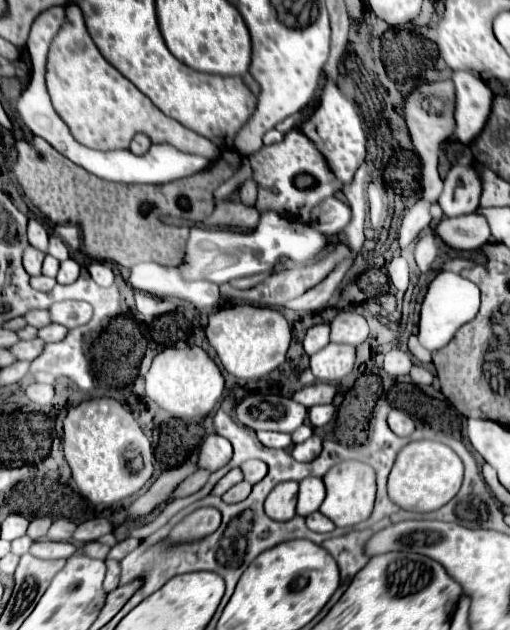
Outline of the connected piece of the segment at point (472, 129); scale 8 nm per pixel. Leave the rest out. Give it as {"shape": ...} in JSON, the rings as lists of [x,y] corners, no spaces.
{"shape":[[[467,71],[453,73],[453,83],[457,89],[455,105],[455,139],[469,145],[485,127],[491,113],[493,91],[485,91],[485,83]]]}

